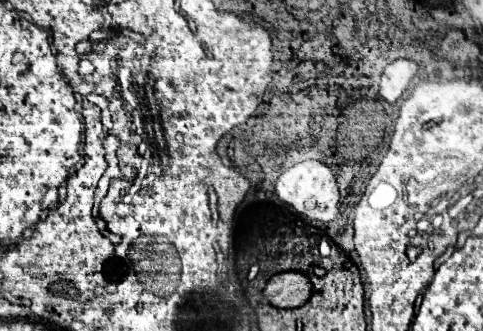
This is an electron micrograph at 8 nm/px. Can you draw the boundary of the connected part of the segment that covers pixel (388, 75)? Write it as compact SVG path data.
M408 58L394 60L386 66L380 80L380 96L388 102L400 100L400 96L408 90L412 78L418 74L418 64Z

